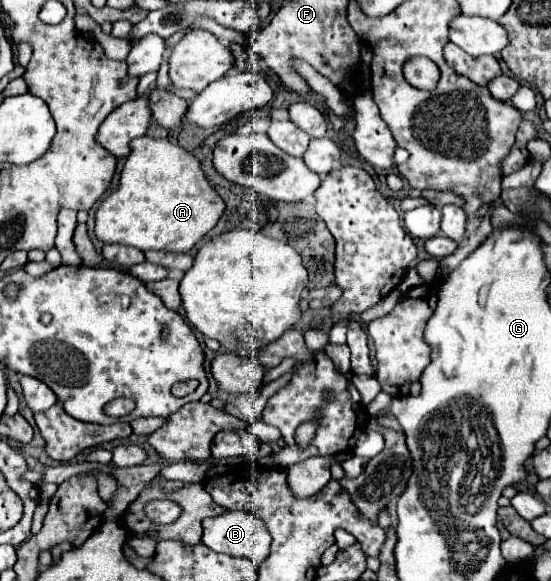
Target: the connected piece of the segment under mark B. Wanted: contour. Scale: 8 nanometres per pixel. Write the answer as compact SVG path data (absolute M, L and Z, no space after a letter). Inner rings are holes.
M228 511L220 517L204 519L204 523L202 523L202 527L204 527L202 543L216 553L224 553L224 555L230 555L230 557L246 557L254 565L260 565L270 553L270 535L268 535L268 531L264 531L264 525L258 523L258 521L260 519L256 519L248 511Z

